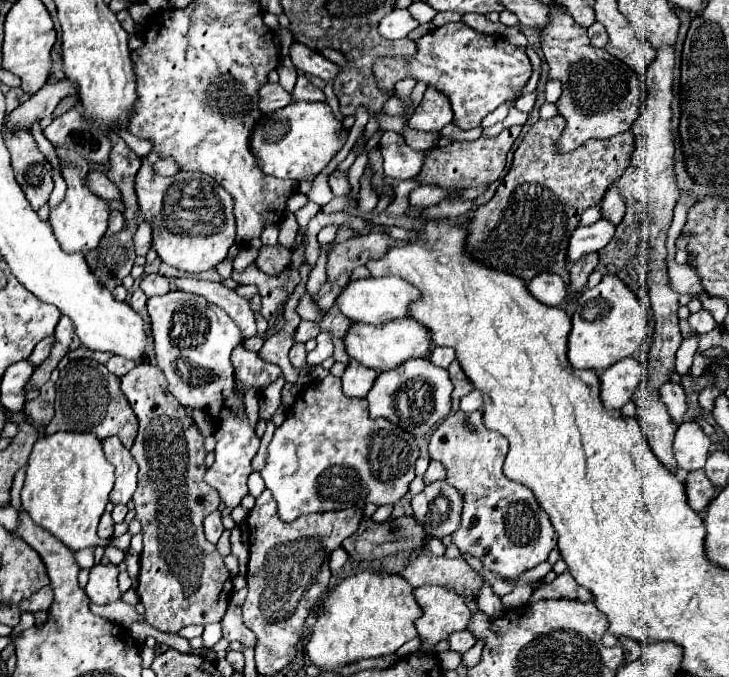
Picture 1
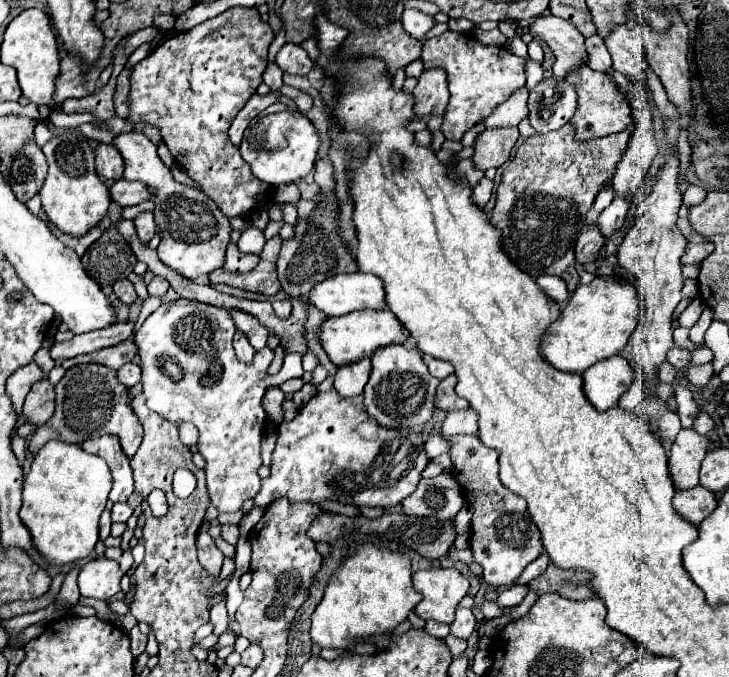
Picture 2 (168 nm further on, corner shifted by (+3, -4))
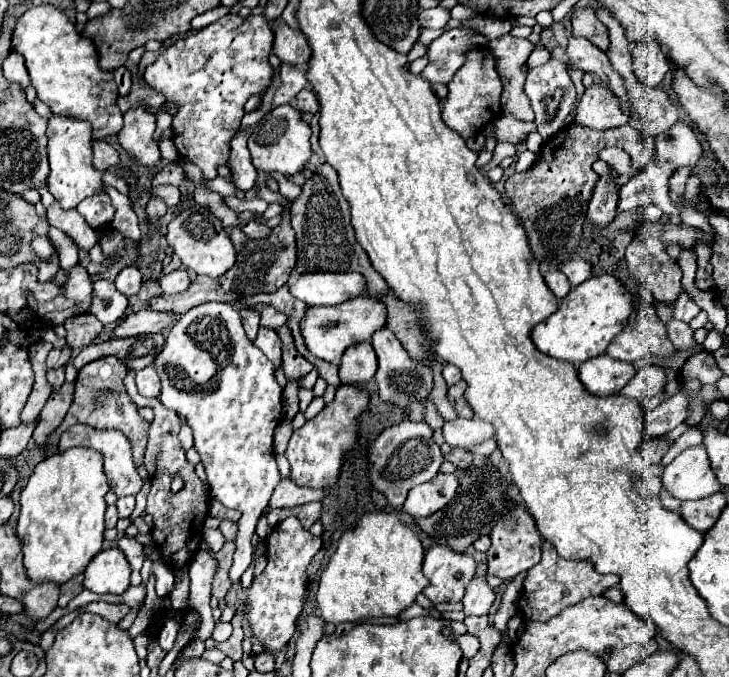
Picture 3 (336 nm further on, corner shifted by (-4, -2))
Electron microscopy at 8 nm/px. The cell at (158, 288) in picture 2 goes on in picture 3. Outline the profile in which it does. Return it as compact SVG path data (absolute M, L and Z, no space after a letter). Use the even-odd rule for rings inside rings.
M181 268L175 270L175 272L171 272L171 274L167 274L167 276L163 276L161 282L159 282L159 286L161 286L161 290L163 290L165 294L183 292L189 284L191 284L191 282L189 282L189 276L187 276L187 272L181 270Z

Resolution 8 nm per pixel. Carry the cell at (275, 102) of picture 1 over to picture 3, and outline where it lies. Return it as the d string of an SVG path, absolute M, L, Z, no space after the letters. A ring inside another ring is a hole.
M239 130L231 140L231 156L229 156L229 168L233 172L235 184L239 190L247 192L257 178L257 170L251 164L251 156L247 150L247 136L249 130Z

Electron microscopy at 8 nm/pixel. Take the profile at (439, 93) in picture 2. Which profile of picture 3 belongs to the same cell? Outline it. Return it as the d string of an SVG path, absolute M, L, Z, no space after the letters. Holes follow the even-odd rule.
M469 28L445 30L443 36L433 40L427 48L429 64L423 68L421 78L431 84L449 84L453 74L461 68L465 52L477 46L487 46L487 38Z

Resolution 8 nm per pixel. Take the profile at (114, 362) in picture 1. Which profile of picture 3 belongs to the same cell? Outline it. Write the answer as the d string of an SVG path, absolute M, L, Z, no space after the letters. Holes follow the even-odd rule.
M147 366L139 372L135 372L135 382L137 382L137 388L143 396L149 396L149 398L159 396L159 376L153 366Z

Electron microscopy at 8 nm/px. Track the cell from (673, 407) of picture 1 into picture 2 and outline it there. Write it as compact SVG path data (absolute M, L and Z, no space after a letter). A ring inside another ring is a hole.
M668 360L658 366L658 380L660 382L668 382L670 384L674 380L674 376L676 376L676 370L674 370L674 366Z

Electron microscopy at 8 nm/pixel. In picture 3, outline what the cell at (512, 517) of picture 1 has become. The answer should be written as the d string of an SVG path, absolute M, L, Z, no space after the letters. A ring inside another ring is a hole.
M515 502L513 506L509 506L505 518L499 520L491 530L491 548L487 550L489 574L505 582L511 582L517 574L527 572L541 560L541 544L543 544L543 538L537 530L533 516L527 512L527 508L521 502Z

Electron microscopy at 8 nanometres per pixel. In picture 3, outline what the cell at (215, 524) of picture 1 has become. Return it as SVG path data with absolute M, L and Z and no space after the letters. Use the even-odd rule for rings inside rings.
M199 550L195 554L195 560L191 560L189 564L191 602L193 602L193 608L201 612L201 618L203 618L203 628L199 630L199 638L203 640L207 640L215 628L209 598L211 598L213 574L217 572L217 568L219 568L219 562L215 560L213 550Z

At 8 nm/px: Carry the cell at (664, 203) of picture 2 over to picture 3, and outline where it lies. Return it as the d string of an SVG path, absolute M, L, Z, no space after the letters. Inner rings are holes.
M655 302L655 310L657 310L657 318L667 326L667 324L669 324L669 320L673 318L673 304Z

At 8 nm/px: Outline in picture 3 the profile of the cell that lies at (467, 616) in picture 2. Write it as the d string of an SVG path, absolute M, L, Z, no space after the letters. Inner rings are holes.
M475 576L471 584L467 586L463 606L465 606L465 616L485 616L495 600L493 590L487 586L485 576Z

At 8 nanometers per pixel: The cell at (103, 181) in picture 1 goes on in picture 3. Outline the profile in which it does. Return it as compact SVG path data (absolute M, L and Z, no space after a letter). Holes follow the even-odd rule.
M151 186L147 192L151 196L159 196L167 206L175 206L181 200L181 194L175 186Z

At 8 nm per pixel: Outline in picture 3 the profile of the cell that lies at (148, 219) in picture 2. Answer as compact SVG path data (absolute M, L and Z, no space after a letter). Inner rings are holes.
M151 198L151 200L147 202L147 220L149 220L151 224L155 224L165 212L167 212L167 206L163 204L163 200Z

